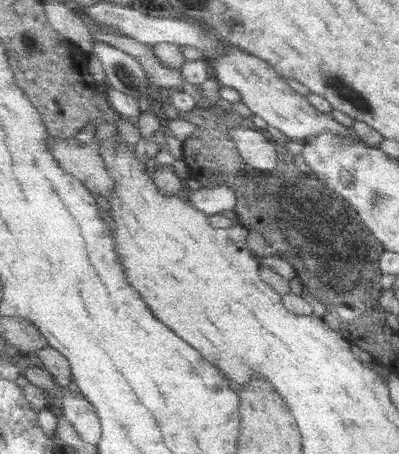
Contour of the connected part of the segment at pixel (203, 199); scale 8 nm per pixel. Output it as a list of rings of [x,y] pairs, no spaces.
[[[224,184],[212,189],[203,187],[198,191],[186,191],[190,197],[190,202],[196,208],[202,209],[208,216],[222,214],[223,211],[233,211],[236,214],[237,223],[240,226],[246,226],[246,219],[242,217],[239,211],[239,201],[236,190],[225,187]]]

